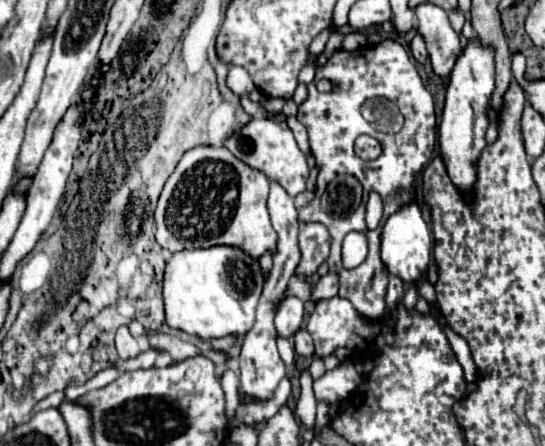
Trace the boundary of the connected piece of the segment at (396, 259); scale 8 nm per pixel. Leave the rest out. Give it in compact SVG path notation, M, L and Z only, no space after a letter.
M413 200L405 206L401 206L395 214L391 214L383 226L381 232L381 260L389 274L399 276L405 284L415 284L425 276L425 270L431 260L431 248L433 248L433 238L431 230L421 218L419 204Z

